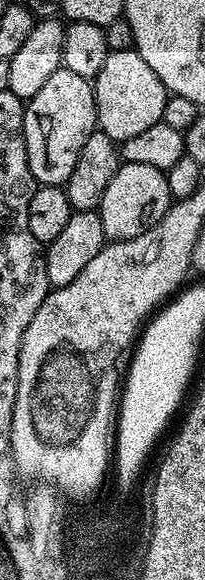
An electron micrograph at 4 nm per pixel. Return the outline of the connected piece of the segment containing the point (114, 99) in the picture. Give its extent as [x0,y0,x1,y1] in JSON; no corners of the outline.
[92,48,170,142]

